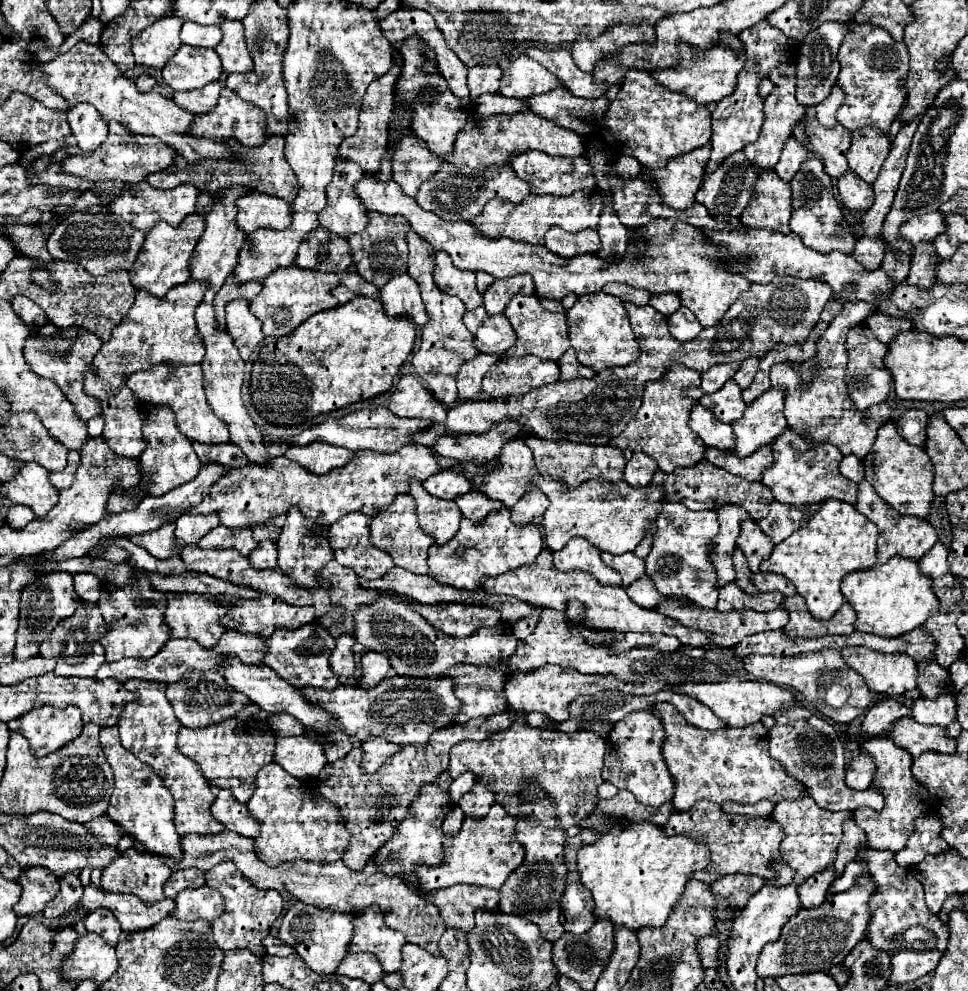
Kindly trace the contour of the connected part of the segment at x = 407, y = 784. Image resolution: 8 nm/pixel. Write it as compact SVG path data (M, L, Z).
M505 712L489 716L489 718L475 718L475 720L469 720L467 724L449 724L433 732L425 748L413 748L413 744L401 746L401 750L393 758L389 758L377 770L377 774L361 772L359 768L361 750L359 748L353 748L349 756L333 764L325 764L317 778L317 788L327 800L331 800L331 804L339 808L341 820L351 832L349 846L345 848L345 854L341 856L345 866L353 868L355 872L361 872L361 868L365 868L373 852L377 852L377 848L381 848L381 844L385 844L385 840L389 840L389 836L395 832L399 820L407 812L409 802L413 802L413 798L417 796L419 786L425 782L435 782L443 774L443 770L447 770L451 746L467 738L485 740L485 736L497 730L505 730L509 724L511 722Z

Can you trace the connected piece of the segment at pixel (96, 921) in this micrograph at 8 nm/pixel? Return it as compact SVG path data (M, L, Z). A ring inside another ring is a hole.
M99 908L91 914L87 914L85 928L89 932L95 932L95 934L103 936L103 940L109 946L115 946L117 940L119 940L119 934L121 934L121 926L117 924L117 918L113 916L111 910L105 910L105 908Z

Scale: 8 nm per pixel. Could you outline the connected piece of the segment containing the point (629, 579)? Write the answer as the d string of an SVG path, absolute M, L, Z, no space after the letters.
M601 552L601 560L611 566L613 570L617 570L619 574L623 574L623 586L631 586L639 576L643 578L643 560L637 558L633 552L621 554L621 556L613 556L609 552Z

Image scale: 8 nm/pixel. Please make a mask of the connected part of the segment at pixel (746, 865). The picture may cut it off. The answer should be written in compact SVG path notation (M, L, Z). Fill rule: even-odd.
M699 800L689 812L673 812L673 816L663 826L667 836L683 834L693 836L697 842L705 842L711 852L711 862L705 870L693 872L691 878L711 884L713 880L729 874L755 874L761 878L773 878L775 872L769 868L773 860L779 858L779 844L783 840L781 826L771 818L753 818L741 814L727 814L719 804L711 800Z

